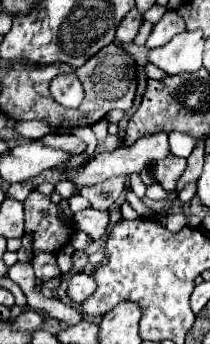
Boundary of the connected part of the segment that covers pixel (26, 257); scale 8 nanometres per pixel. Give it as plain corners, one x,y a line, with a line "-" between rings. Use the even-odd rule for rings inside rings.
23,235
23,247
17,251
21,263
31,263
31,257
33,257
33,253
31,253
31,241
33,241
31,235

